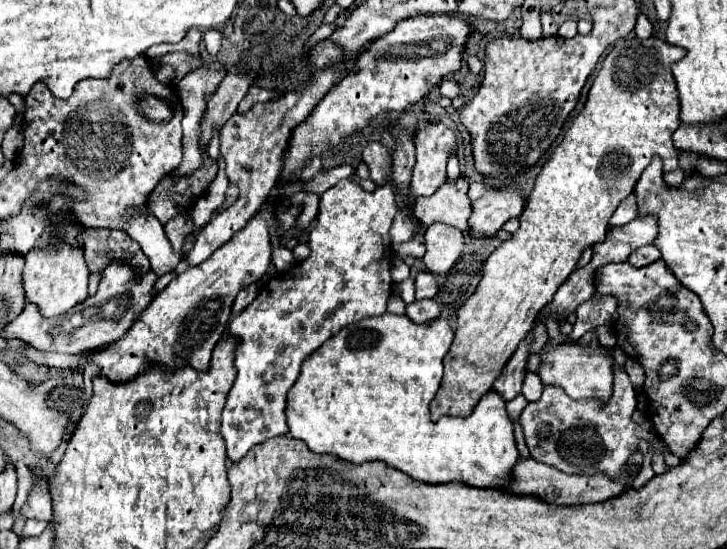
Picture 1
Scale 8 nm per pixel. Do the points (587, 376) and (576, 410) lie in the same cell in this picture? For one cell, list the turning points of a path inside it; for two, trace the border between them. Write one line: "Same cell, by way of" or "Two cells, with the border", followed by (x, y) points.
Two cells, with the border (556, 385), (559, 388), (564, 388), (567, 396), (575, 400), (599, 399), (601, 402), (604, 402), (609, 400), (609, 398)

